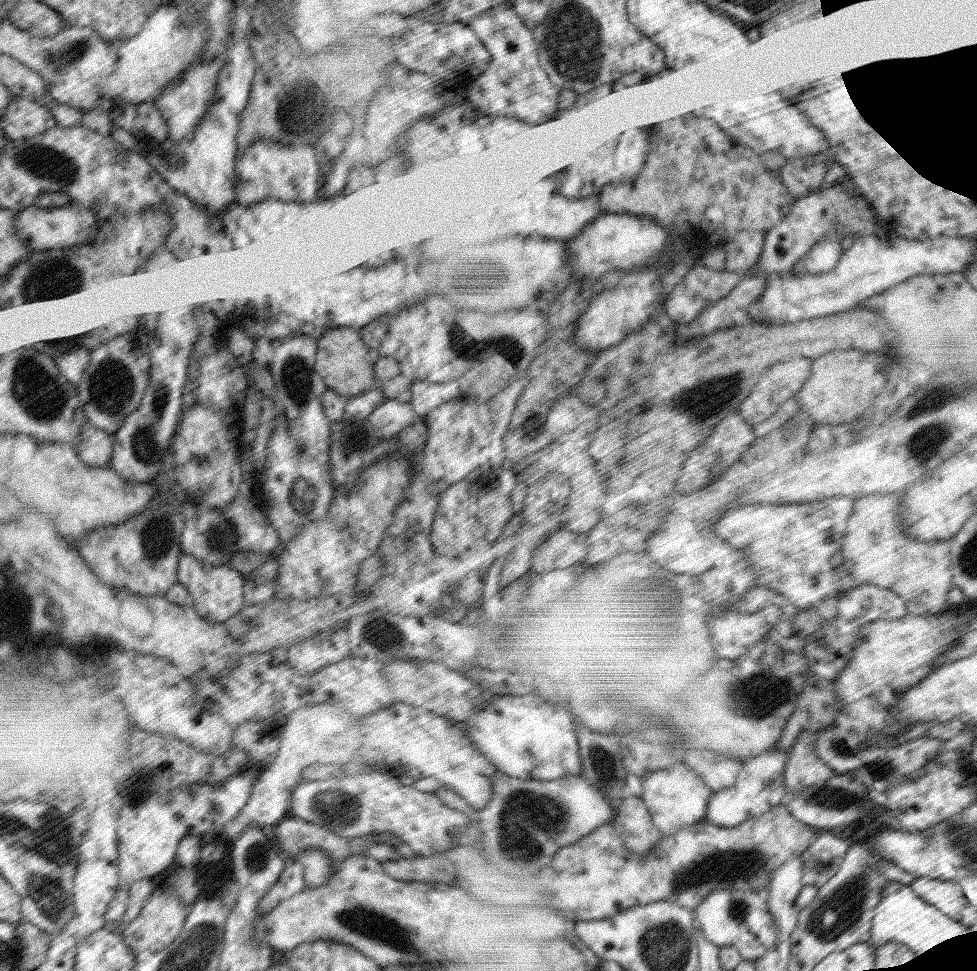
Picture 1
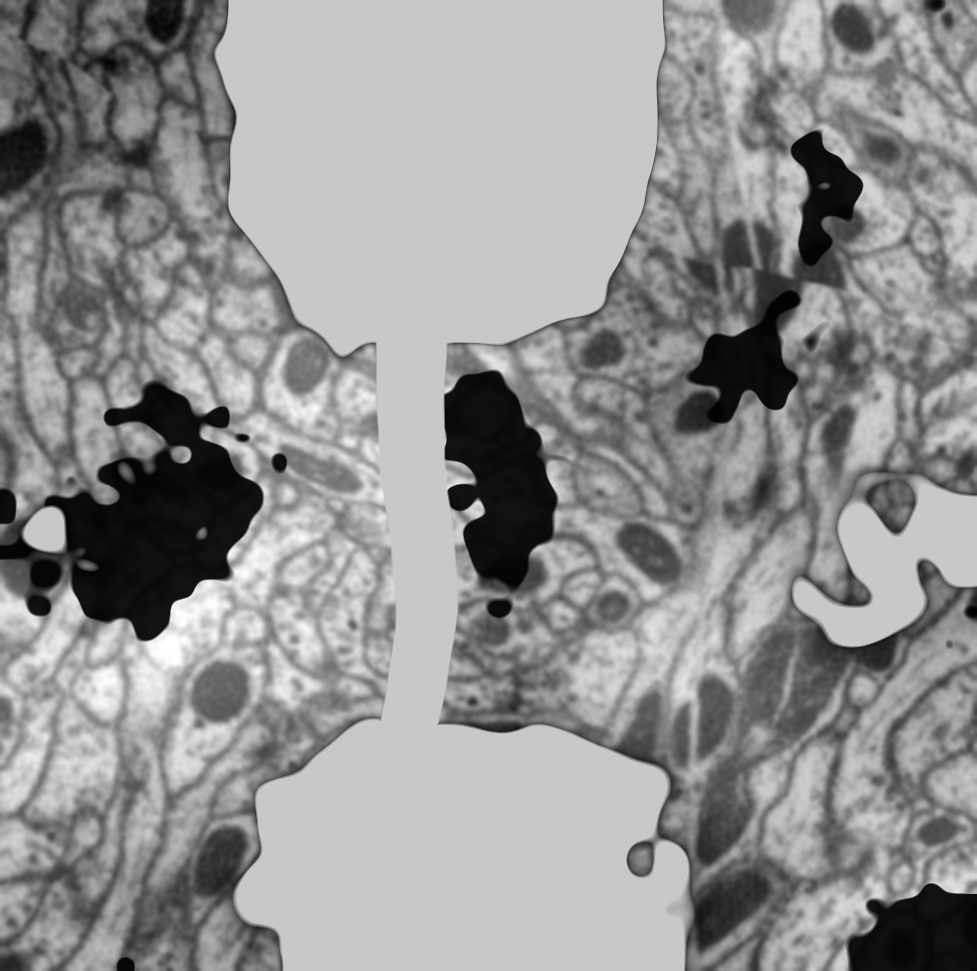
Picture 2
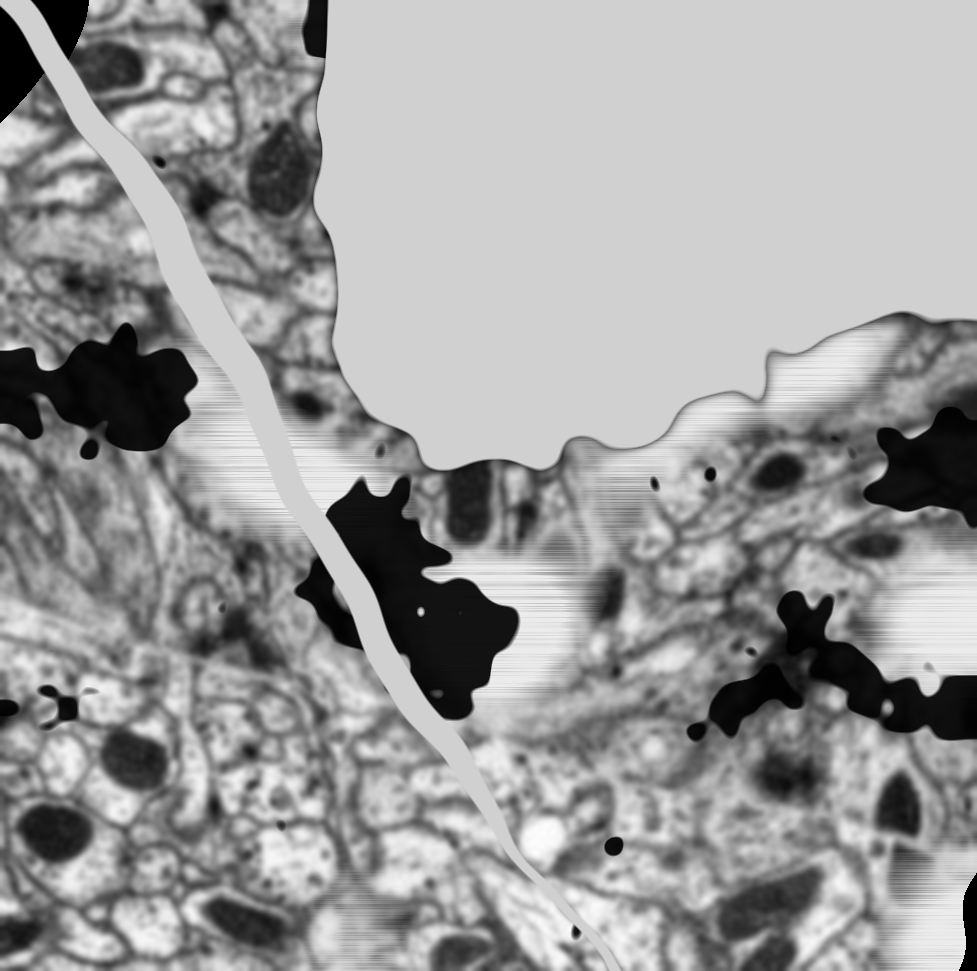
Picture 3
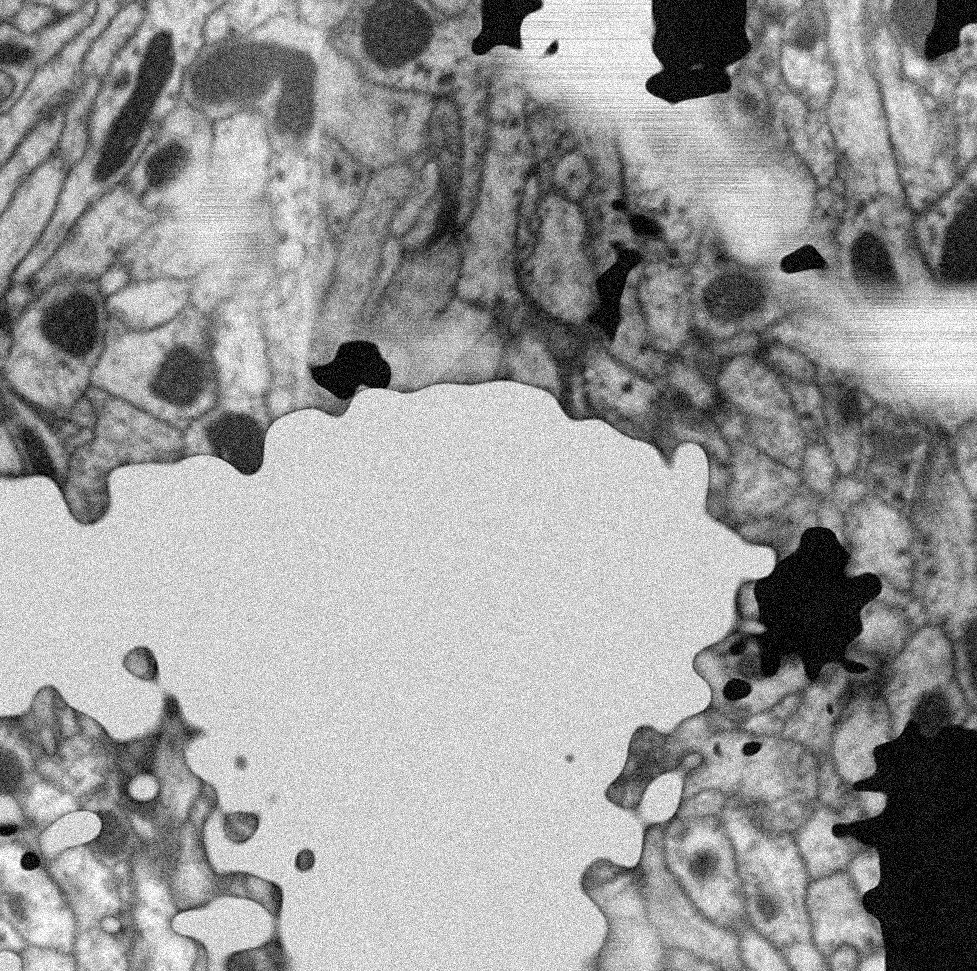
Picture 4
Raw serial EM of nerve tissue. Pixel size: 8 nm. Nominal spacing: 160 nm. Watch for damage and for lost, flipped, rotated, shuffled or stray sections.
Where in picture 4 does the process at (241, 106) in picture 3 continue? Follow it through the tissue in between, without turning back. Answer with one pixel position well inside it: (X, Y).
(728, 297)

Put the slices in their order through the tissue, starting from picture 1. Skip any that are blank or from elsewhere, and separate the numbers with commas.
1, 3, 4, 2

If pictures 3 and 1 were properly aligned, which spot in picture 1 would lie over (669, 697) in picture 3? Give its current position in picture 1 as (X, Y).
(98, 608)

